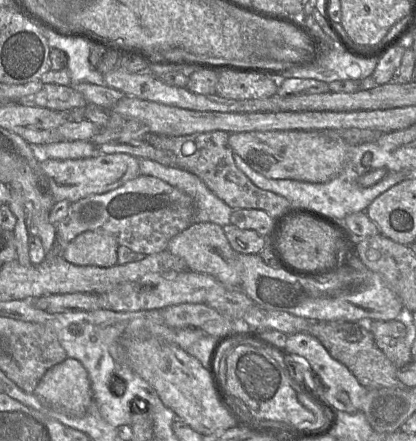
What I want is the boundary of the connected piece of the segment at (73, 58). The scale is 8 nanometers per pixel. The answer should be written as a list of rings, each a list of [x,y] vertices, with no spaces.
[[[38,25],[41,33],[47,39],[50,48],[63,51],[67,58],[67,69],[70,75],[70,85],[79,83],[91,83],[99,86],[107,86],[101,73],[92,68],[89,55],[93,45],[80,38],[66,38]]]

